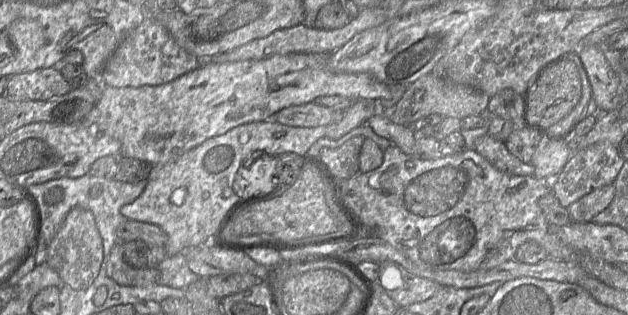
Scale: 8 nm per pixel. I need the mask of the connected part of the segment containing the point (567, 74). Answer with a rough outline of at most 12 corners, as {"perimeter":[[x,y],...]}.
{"perimeter":[[568,53],[547,64],[528,96],[526,118],[545,131],[582,94]]}

